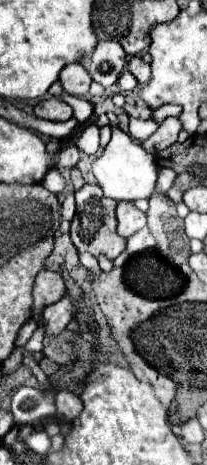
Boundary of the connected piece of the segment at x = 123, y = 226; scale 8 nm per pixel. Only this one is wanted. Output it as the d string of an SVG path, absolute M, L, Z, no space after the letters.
M120 202L116 208L118 218L118 234L122 238L130 238L146 226L146 214L134 208L130 202Z

